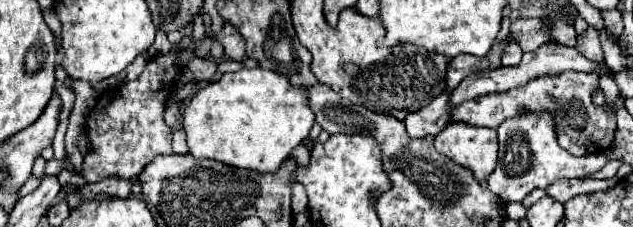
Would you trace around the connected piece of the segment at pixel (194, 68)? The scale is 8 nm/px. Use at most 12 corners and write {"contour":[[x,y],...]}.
{"contour":[[192,59],[186,65],[196,81],[212,81],[216,63]]}

